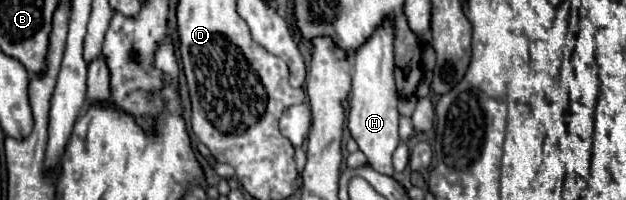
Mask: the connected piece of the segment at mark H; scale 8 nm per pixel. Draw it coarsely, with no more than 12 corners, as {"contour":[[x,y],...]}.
{"contour":[[393,24],[353,54],[347,126],[367,166],[393,176],[399,98]]}

